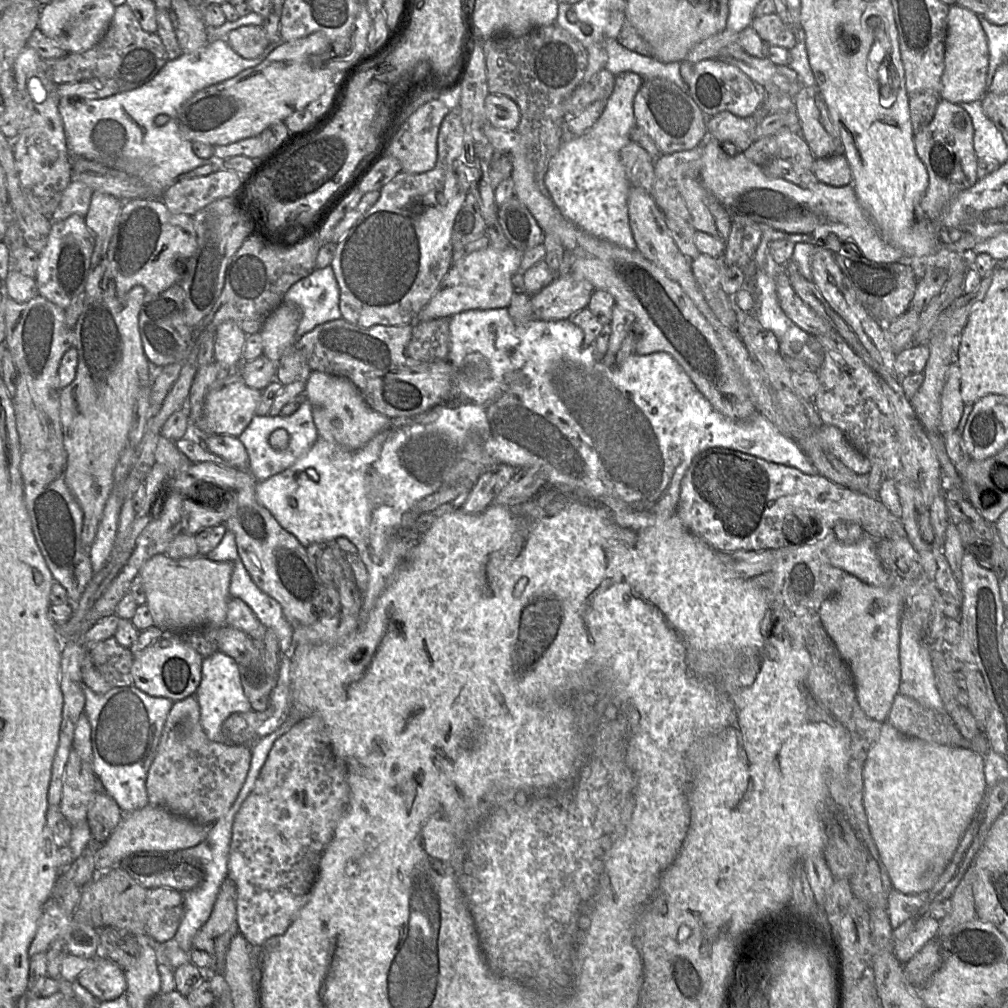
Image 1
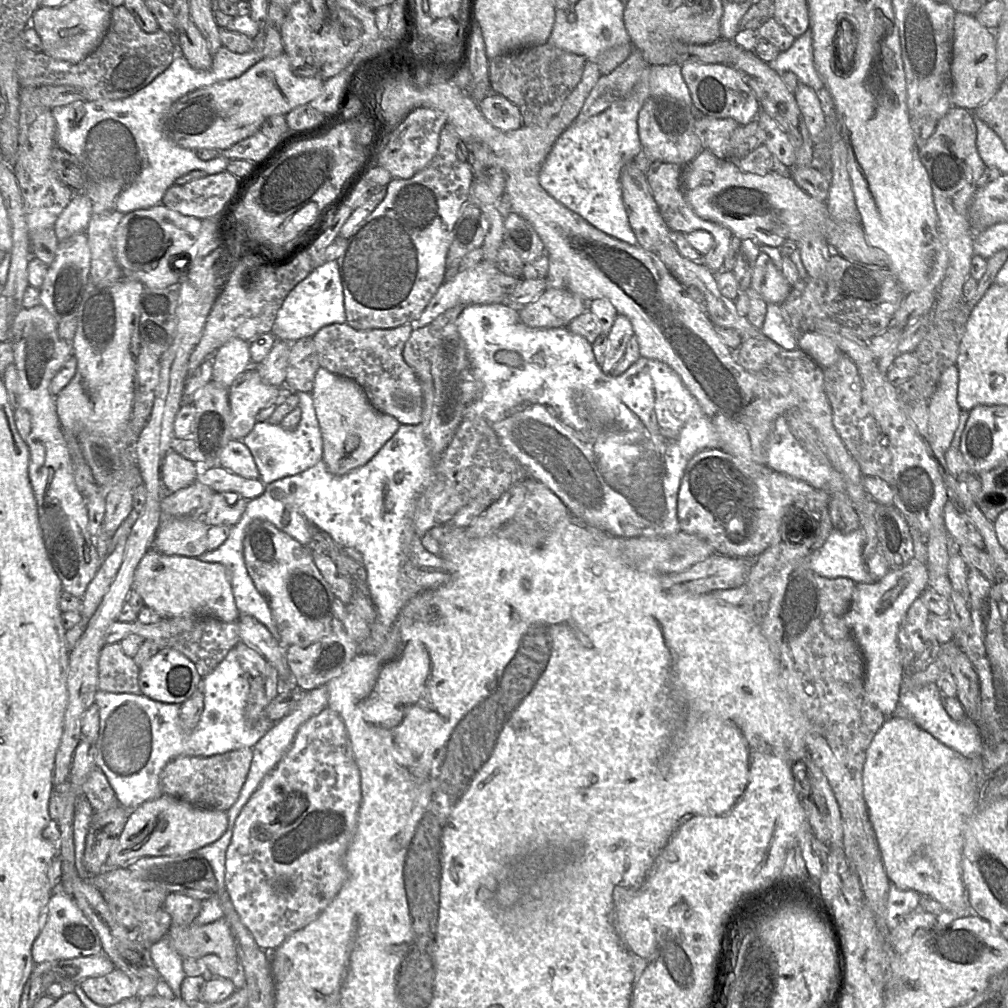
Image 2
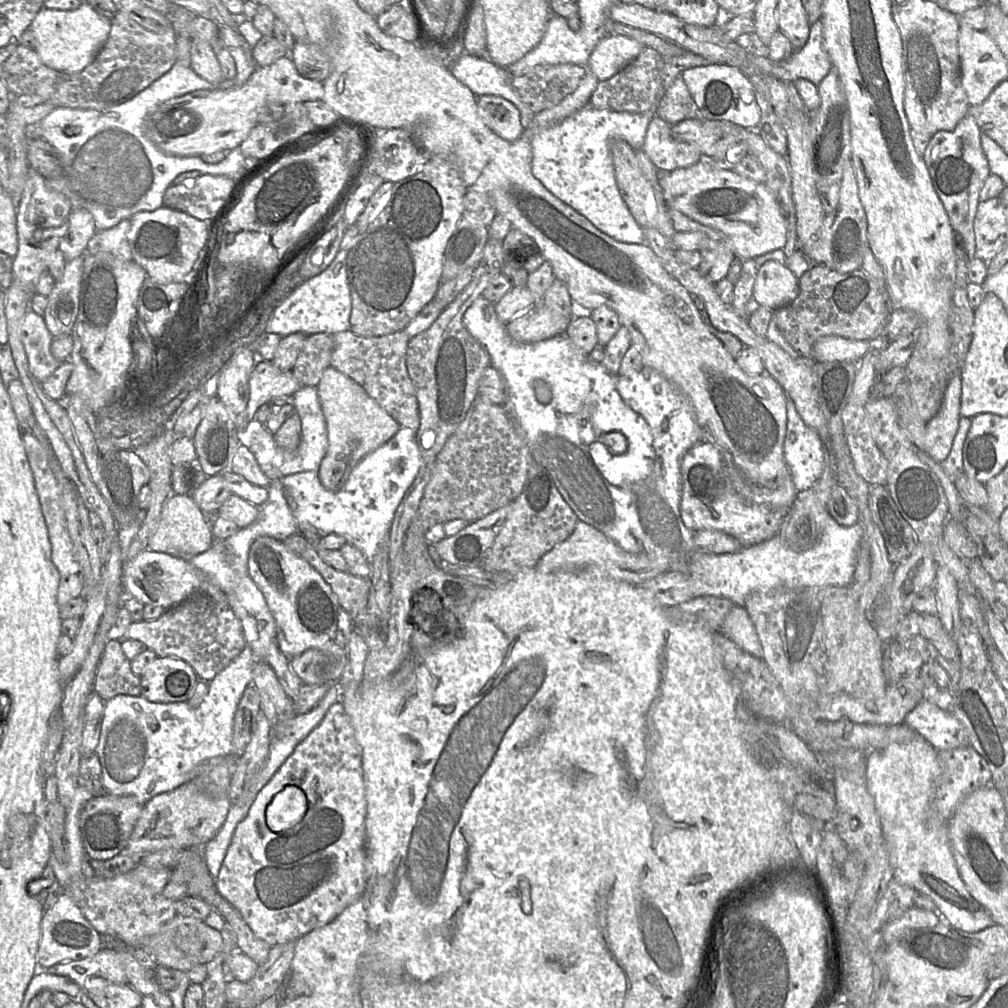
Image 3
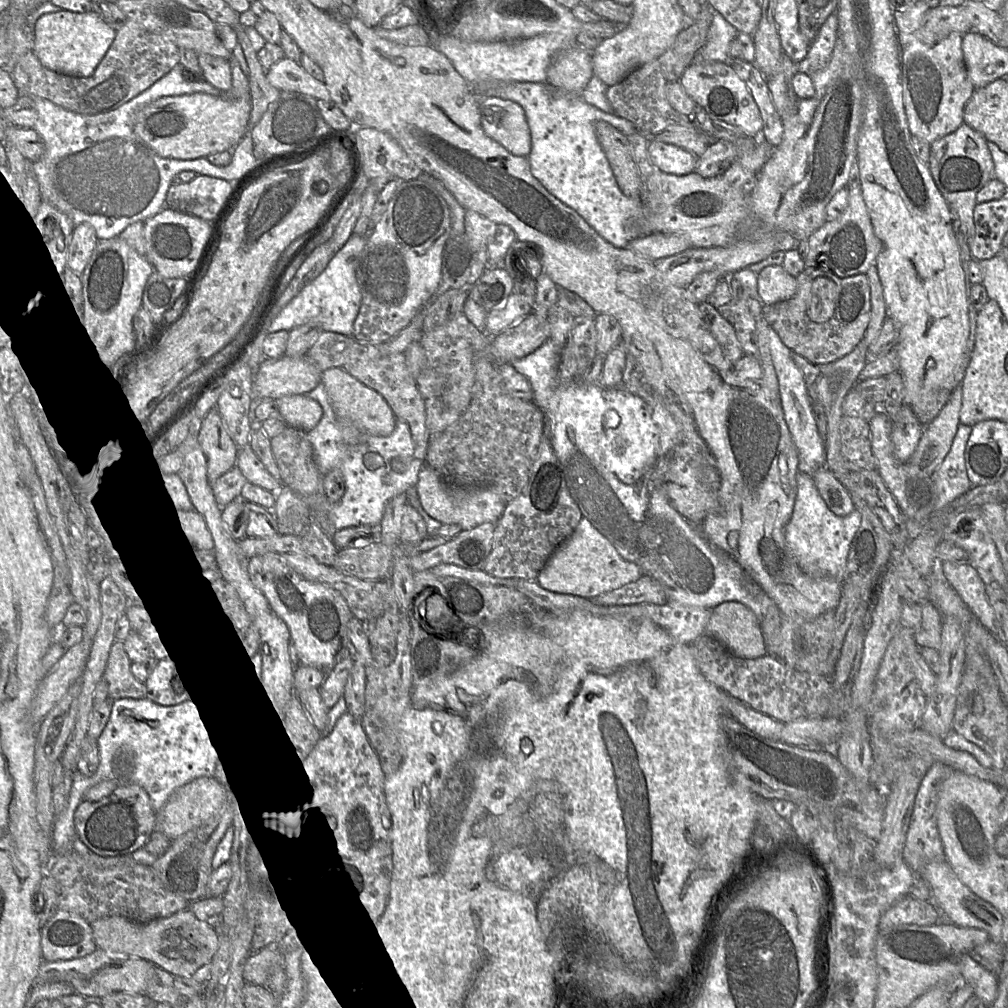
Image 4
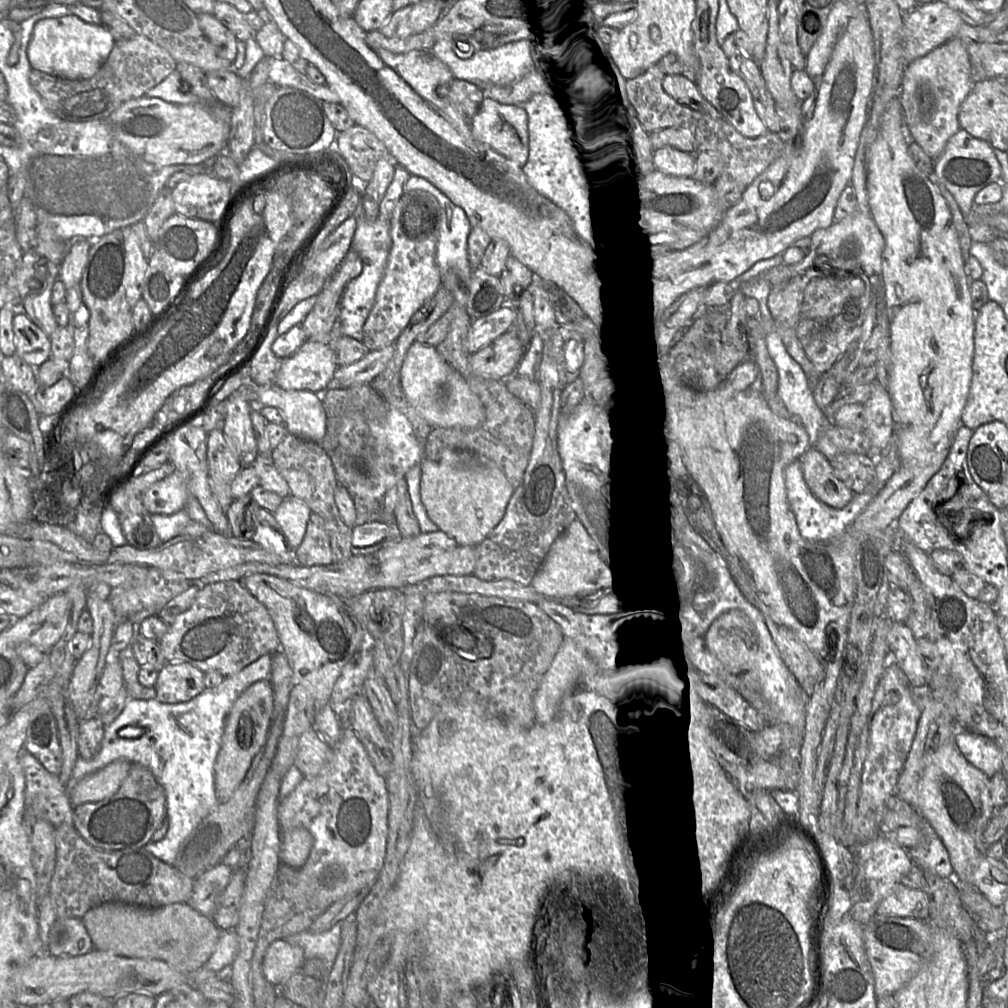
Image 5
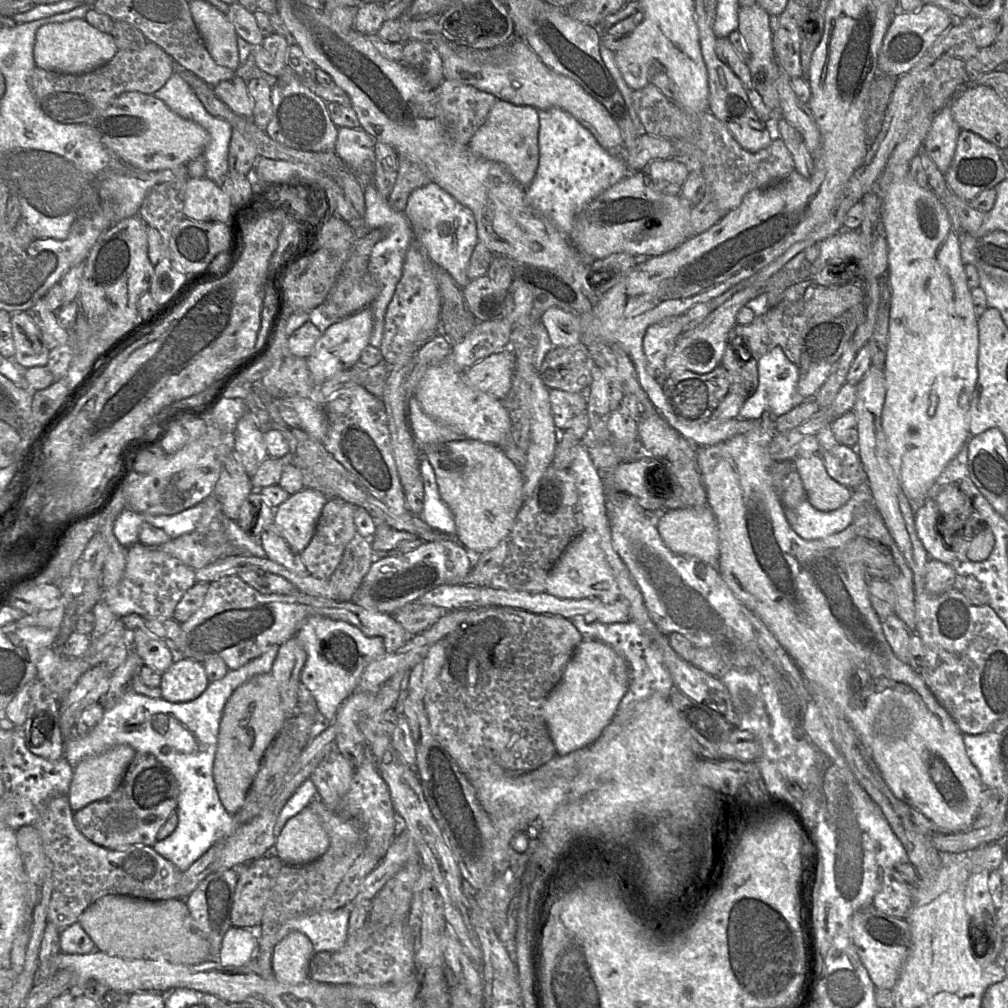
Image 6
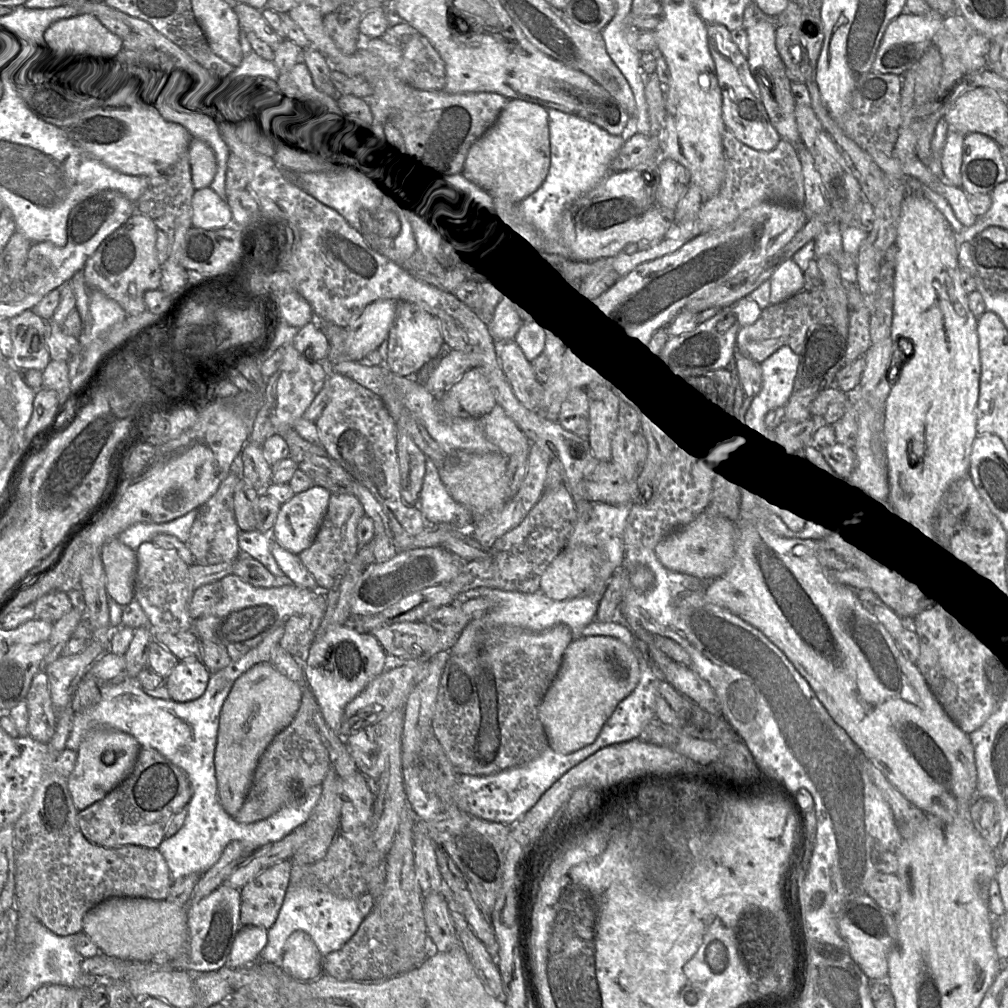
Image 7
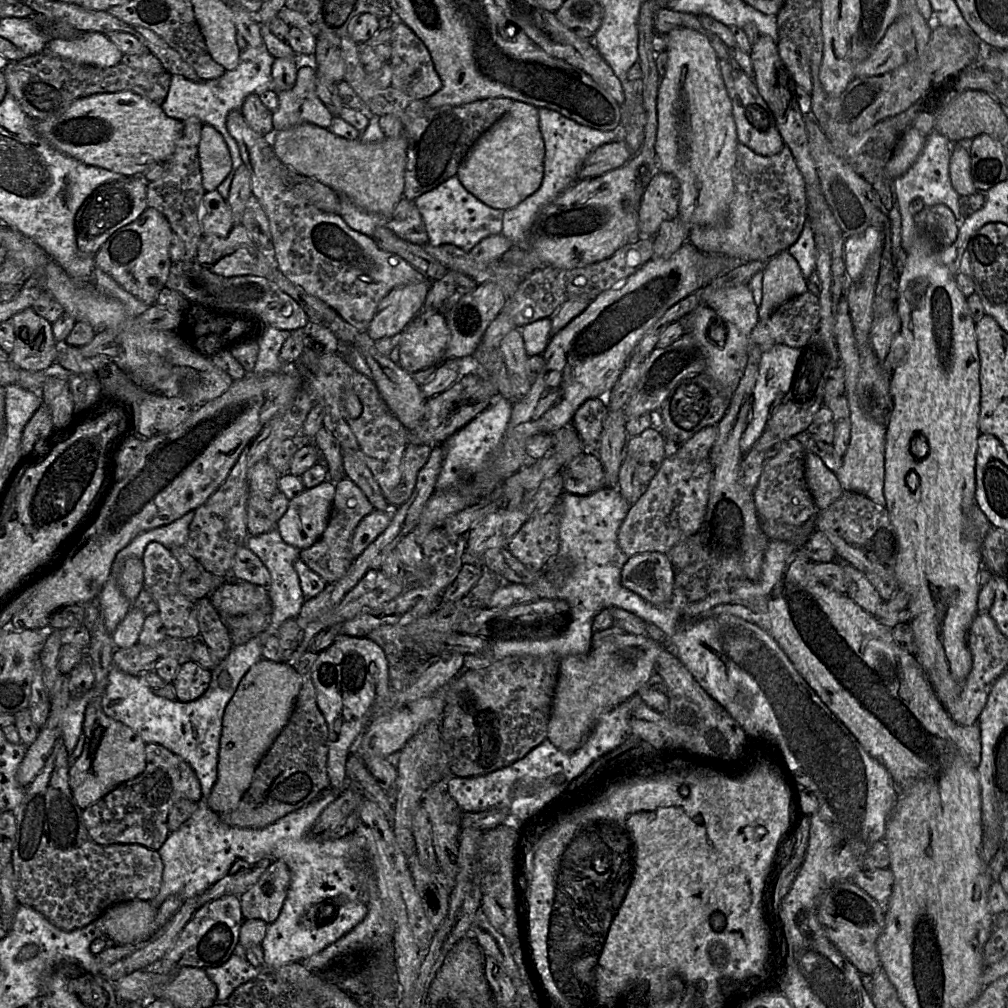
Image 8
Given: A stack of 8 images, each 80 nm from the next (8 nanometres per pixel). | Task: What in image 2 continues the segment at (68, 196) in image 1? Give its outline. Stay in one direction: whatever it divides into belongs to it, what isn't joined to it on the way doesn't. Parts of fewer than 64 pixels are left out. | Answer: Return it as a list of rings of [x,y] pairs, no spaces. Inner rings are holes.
[[[74,193],[70,203],[59,215],[54,225],[58,242],[74,234],[86,232],[92,215],[92,201],[83,193]]]

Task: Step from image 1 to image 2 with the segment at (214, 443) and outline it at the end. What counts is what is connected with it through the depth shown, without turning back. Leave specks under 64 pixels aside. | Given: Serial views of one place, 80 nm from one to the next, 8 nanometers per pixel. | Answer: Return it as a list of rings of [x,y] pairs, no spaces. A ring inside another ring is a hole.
[[[230,440],[220,454],[220,465],[226,470],[248,479],[259,479],[259,471],[252,454],[240,440]]]

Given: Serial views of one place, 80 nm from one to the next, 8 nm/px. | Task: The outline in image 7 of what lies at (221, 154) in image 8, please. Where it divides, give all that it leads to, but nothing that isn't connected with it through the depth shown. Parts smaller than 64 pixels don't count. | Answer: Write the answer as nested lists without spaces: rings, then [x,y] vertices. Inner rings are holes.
[[[194,138],[188,148],[188,153],[194,188],[210,187],[217,170],[213,149],[207,142]]]

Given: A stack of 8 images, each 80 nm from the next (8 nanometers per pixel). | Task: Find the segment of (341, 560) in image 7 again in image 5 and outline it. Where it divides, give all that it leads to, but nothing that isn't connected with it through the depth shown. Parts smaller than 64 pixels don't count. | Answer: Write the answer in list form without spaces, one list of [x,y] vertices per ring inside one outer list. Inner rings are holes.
[[[311,512],[304,538],[295,553],[303,566],[328,566],[336,562],[330,536],[318,514]]]

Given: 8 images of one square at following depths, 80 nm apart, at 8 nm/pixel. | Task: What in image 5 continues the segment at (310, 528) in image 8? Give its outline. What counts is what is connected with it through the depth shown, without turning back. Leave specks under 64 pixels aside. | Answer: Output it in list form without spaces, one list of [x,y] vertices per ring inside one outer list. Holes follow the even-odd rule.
[[[291,495],[284,498],[273,512],[289,546],[294,550],[304,538],[310,514],[306,503]]]

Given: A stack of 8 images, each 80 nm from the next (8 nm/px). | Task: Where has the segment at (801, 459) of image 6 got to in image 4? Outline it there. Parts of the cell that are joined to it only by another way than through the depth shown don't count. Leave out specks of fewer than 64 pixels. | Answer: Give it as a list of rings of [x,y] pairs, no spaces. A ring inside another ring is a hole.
[[[828,468],[818,469],[812,479],[821,498],[835,515],[846,516],[855,509],[850,492]]]

